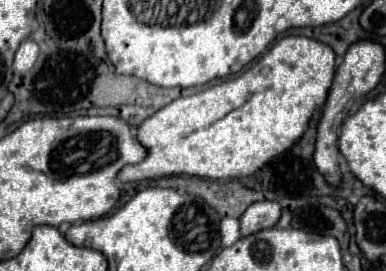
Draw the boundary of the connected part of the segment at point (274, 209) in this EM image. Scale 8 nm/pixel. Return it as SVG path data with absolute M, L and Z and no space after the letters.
M276 201L252 203L240 219L240 233L246 237L250 233L256 233L258 229L274 227L280 219L280 213L282 213L282 207Z

